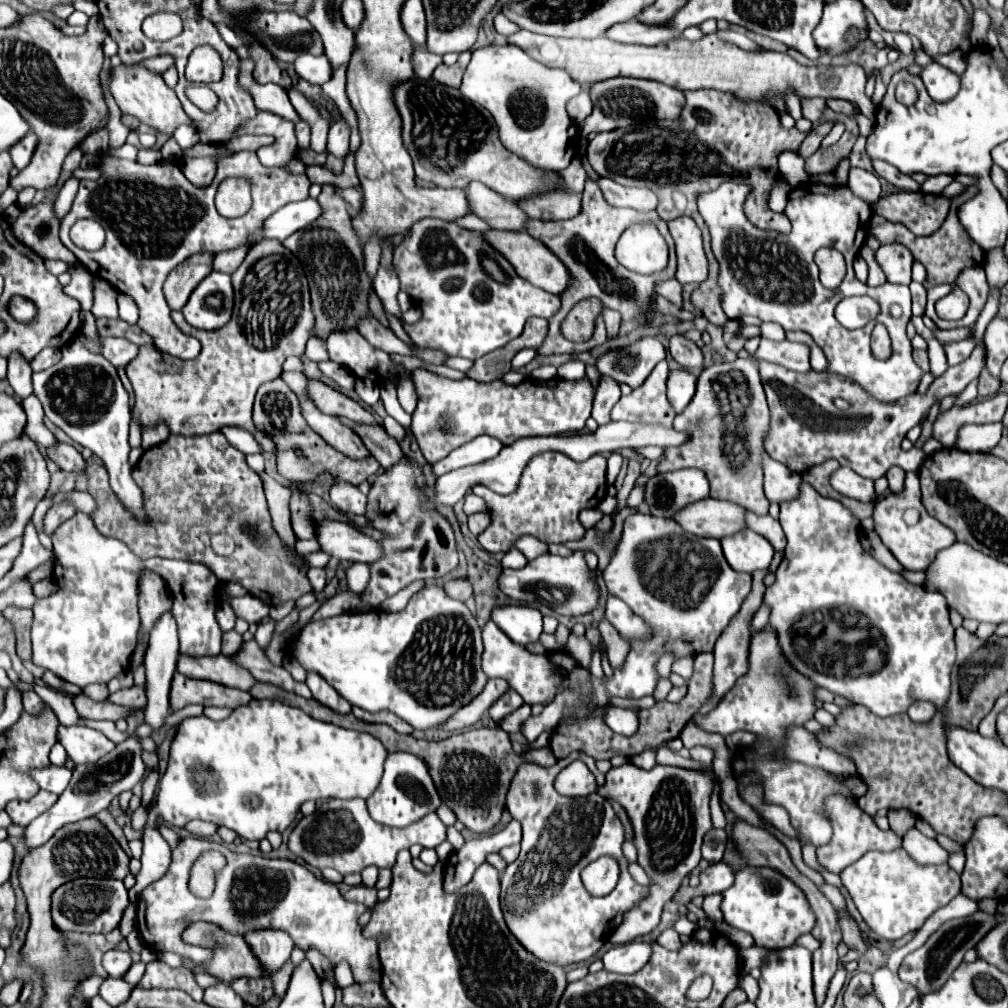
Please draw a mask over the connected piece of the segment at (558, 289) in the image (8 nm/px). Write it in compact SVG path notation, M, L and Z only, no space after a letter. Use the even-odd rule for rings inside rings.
M488 230L484 232L484 236L488 238L488 242L502 252L510 264L516 268L518 276L522 276L524 280L528 280L530 284L560 296L564 290L568 290L568 286L572 284L572 274L568 272L568 268L564 268L564 262L548 248L544 248L544 244L540 244L540 240L528 236L528 232L504 232L504 230Z

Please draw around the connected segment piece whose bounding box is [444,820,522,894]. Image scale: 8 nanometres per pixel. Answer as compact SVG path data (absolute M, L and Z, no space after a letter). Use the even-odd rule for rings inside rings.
M512 820L504 830L496 834L484 834L476 840L468 840L464 848L456 850L444 864L444 892L458 892L464 884L472 880L474 870L486 862L488 854L500 852L506 846L520 844L522 830L516 820Z

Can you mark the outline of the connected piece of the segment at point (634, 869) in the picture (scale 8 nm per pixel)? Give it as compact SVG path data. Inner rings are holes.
M630 864L630 874L632 874L632 878L634 878L638 884L642 884L642 886L650 886L650 884L652 884L652 878L644 872L644 868L642 868L640 864Z

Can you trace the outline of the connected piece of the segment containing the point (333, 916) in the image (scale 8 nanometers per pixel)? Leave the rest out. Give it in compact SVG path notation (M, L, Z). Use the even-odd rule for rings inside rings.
M194 836L182 838L174 848L172 858L174 860L168 872L142 890L140 898L146 906L140 906L138 900L138 932L150 950L174 952L194 962L212 960L210 948L192 946L182 940L184 928L198 920L216 924L236 936L246 936L248 932L256 930L282 930L292 936L296 948L302 952L308 952L310 948L318 950L332 962L334 968L340 962L348 962L356 982L364 984L380 980L380 970L374 968L374 962L378 960L379 941L362 938L362 930L358 926L358 916L374 908L344 900L332 882L318 880L306 866L300 866L292 860L236 854L218 842ZM208 850L222 852L228 864L216 876L216 890L212 898L202 900L188 890L188 880L194 862Z

